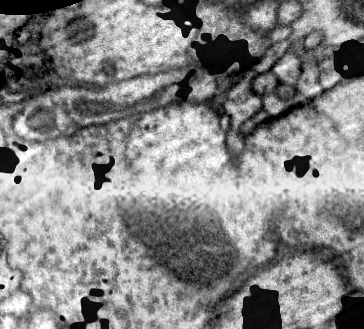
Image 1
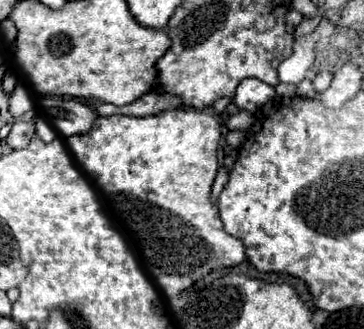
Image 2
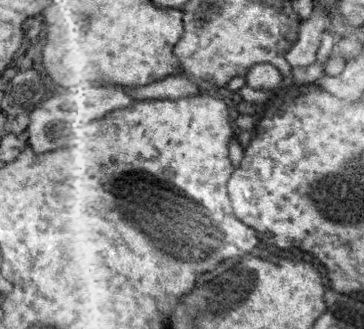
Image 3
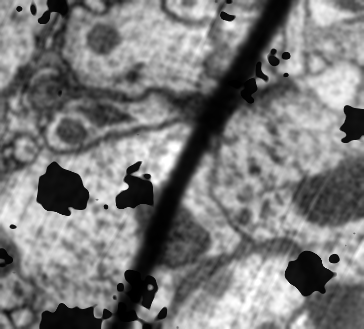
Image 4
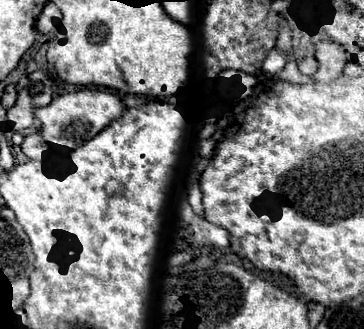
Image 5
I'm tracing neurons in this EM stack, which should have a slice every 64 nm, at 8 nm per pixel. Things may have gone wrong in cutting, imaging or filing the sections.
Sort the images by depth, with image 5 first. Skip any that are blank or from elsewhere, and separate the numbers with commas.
5, 2, 3, 4, 1

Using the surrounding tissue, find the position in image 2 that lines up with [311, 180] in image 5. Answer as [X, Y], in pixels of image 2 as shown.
[319, 191]

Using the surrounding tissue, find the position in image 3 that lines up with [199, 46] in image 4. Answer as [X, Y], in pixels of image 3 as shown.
[174, 28]

